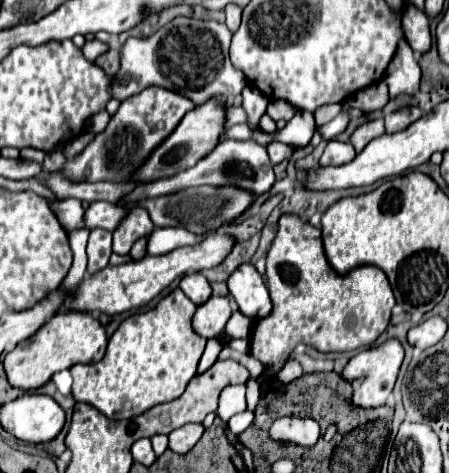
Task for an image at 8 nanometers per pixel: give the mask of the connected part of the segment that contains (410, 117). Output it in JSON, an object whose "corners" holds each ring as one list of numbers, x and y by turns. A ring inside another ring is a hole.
{"corners":[[404,106,392,114,386,116,386,132,394,134,404,128,408,128,412,122,416,122,422,116,422,110,416,106]]}

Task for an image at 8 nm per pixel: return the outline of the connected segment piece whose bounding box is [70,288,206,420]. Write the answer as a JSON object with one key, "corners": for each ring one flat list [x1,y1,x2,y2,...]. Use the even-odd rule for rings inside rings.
{"corners":[[176,288,166,298,162,298,156,308,144,314,132,314,130,318,126,318,120,324,120,328,110,336,106,356,100,362,76,364,70,368,70,374,74,378,74,386,72,386,74,400,86,402,98,408,110,420,126,420,126,418,144,414,148,408,154,408,156,404,164,404,164,402,172,402,180,398,182,392,186,390,186,384,196,374,200,356,206,346,206,340,192,330,190,320,194,312,196,312,196,306,184,296,184,292,180,292,180,288]]}

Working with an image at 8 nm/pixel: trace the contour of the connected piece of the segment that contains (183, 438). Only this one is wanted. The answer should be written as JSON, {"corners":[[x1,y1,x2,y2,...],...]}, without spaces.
{"corners":[[186,424,186,426,170,432,168,434,168,438,170,438,170,450,174,450,178,454,186,454,200,440,202,432,204,432,202,424]]}

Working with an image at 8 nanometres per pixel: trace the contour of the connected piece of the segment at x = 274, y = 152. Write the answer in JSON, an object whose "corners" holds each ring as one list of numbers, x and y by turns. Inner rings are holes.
{"corners":[[270,142,270,144,266,146,266,150,268,150,268,156,270,156,272,164,278,164,278,162,282,162,282,160,286,158,288,146,284,146,284,144,276,144,276,142]]}

